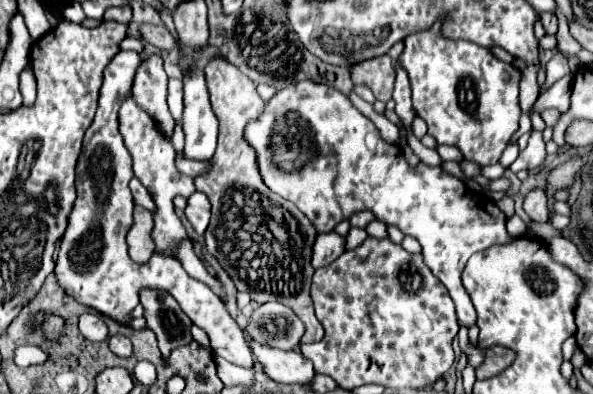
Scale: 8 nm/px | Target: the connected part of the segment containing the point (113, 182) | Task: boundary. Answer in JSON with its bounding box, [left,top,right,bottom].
[56,50,252,368]

